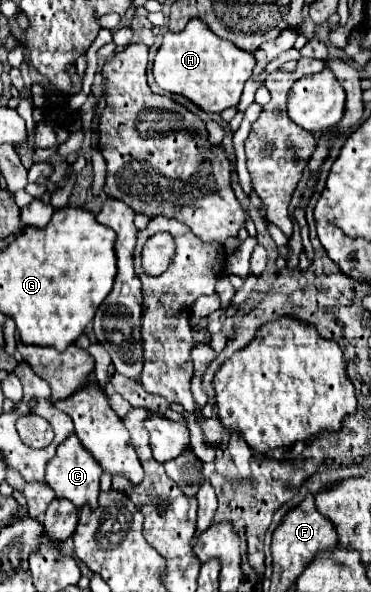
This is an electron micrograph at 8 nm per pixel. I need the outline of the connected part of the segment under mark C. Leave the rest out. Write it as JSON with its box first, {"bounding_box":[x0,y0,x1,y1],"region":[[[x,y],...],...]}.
{"bounding_box":[45,433,103,509],"region":[[[73,433],[63,443],[59,443],[55,457],[47,465],[45,479],[47,479],[47,485],[55,491],[55,497],[65,497],[65,499],[73,501],[75,507],[79,507],[79,509],[83,505],[91,505],[95,509],[97,497],[99,497],[101,473],[103,473],[103,469],[99,467],[99,463],[95,463],[95,459],[91,459],[91,453],[79,443],[79,439],[75,439],[75,433]]]}

